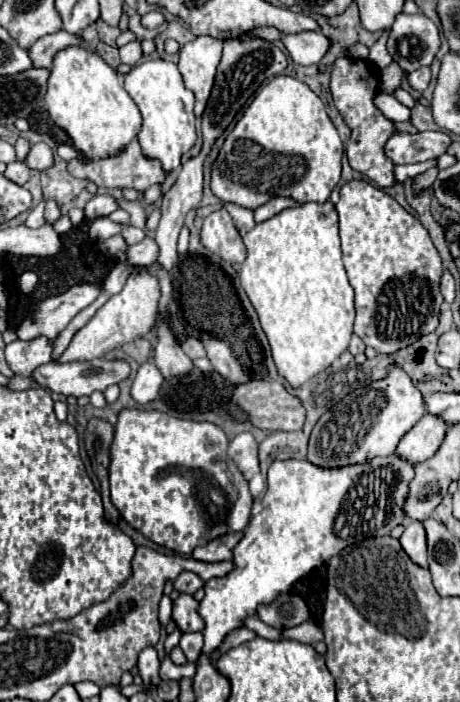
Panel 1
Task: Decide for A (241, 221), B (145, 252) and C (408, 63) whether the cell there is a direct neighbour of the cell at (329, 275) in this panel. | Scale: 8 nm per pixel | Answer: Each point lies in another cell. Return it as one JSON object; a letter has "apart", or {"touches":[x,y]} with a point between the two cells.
{"A":{"touches":[249,230]},"B":"apart","C":"apart"}

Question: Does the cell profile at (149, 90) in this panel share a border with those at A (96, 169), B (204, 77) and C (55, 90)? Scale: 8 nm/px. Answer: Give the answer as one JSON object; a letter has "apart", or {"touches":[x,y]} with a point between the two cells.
{"A":{"touches":[151,157]},"B":{"touches":[187,88]},"C":{"touches":[136,106]}}

